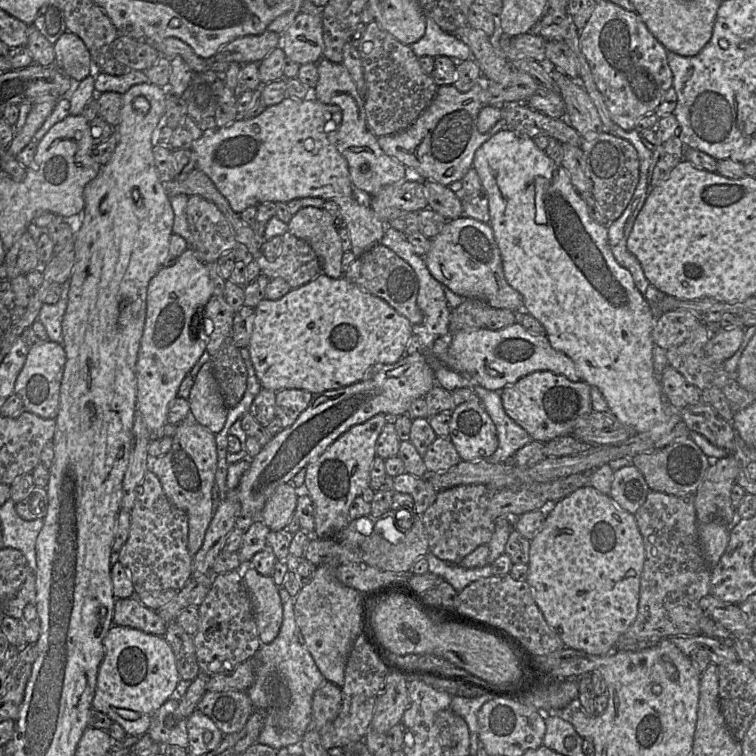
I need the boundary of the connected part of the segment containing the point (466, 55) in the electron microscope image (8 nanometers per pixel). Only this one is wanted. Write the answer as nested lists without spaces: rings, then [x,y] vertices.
[[[426,19],[423,37],[411,49],[417,57],[447,56],[455,61],[472,59],[470,48],[452,33],[443,31],[432,19]]]

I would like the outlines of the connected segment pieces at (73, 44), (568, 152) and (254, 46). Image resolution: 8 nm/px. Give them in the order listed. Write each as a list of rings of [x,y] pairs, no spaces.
[[[65,32],[63,33],[56,43],[54,43],[55,52],[55,65],[65,75],[71,78],[74,82],[79,82],[85,79],[88,75],[93,75],[96,79],[96,71],[91,59],[90,52],[86,47],[83,40],[74,33]]]
[[[562,143],[561,165],[567,170],[571,182],[582,196],[592,196],[593,182],[583,151],[578,146]]]
[[[266,30],[260,35],[237,38],[222,46],[214,55],[217,62],[241,65],[259,63],[274,49],[281,47],[281,34]]]

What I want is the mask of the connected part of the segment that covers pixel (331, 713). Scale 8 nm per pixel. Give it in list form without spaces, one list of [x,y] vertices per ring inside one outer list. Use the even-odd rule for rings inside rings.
[[[332,682],[318,688],[312,698],[312,718],[309,730],[320,730],[334,721],[342,707],[341,687]]]

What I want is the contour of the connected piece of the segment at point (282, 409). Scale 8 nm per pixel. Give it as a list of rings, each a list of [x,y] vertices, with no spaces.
[[[284,389],[276,392],[275,414],[282,428],[291,426],[300,413],[310,404],[313,394],[300,389]]]

